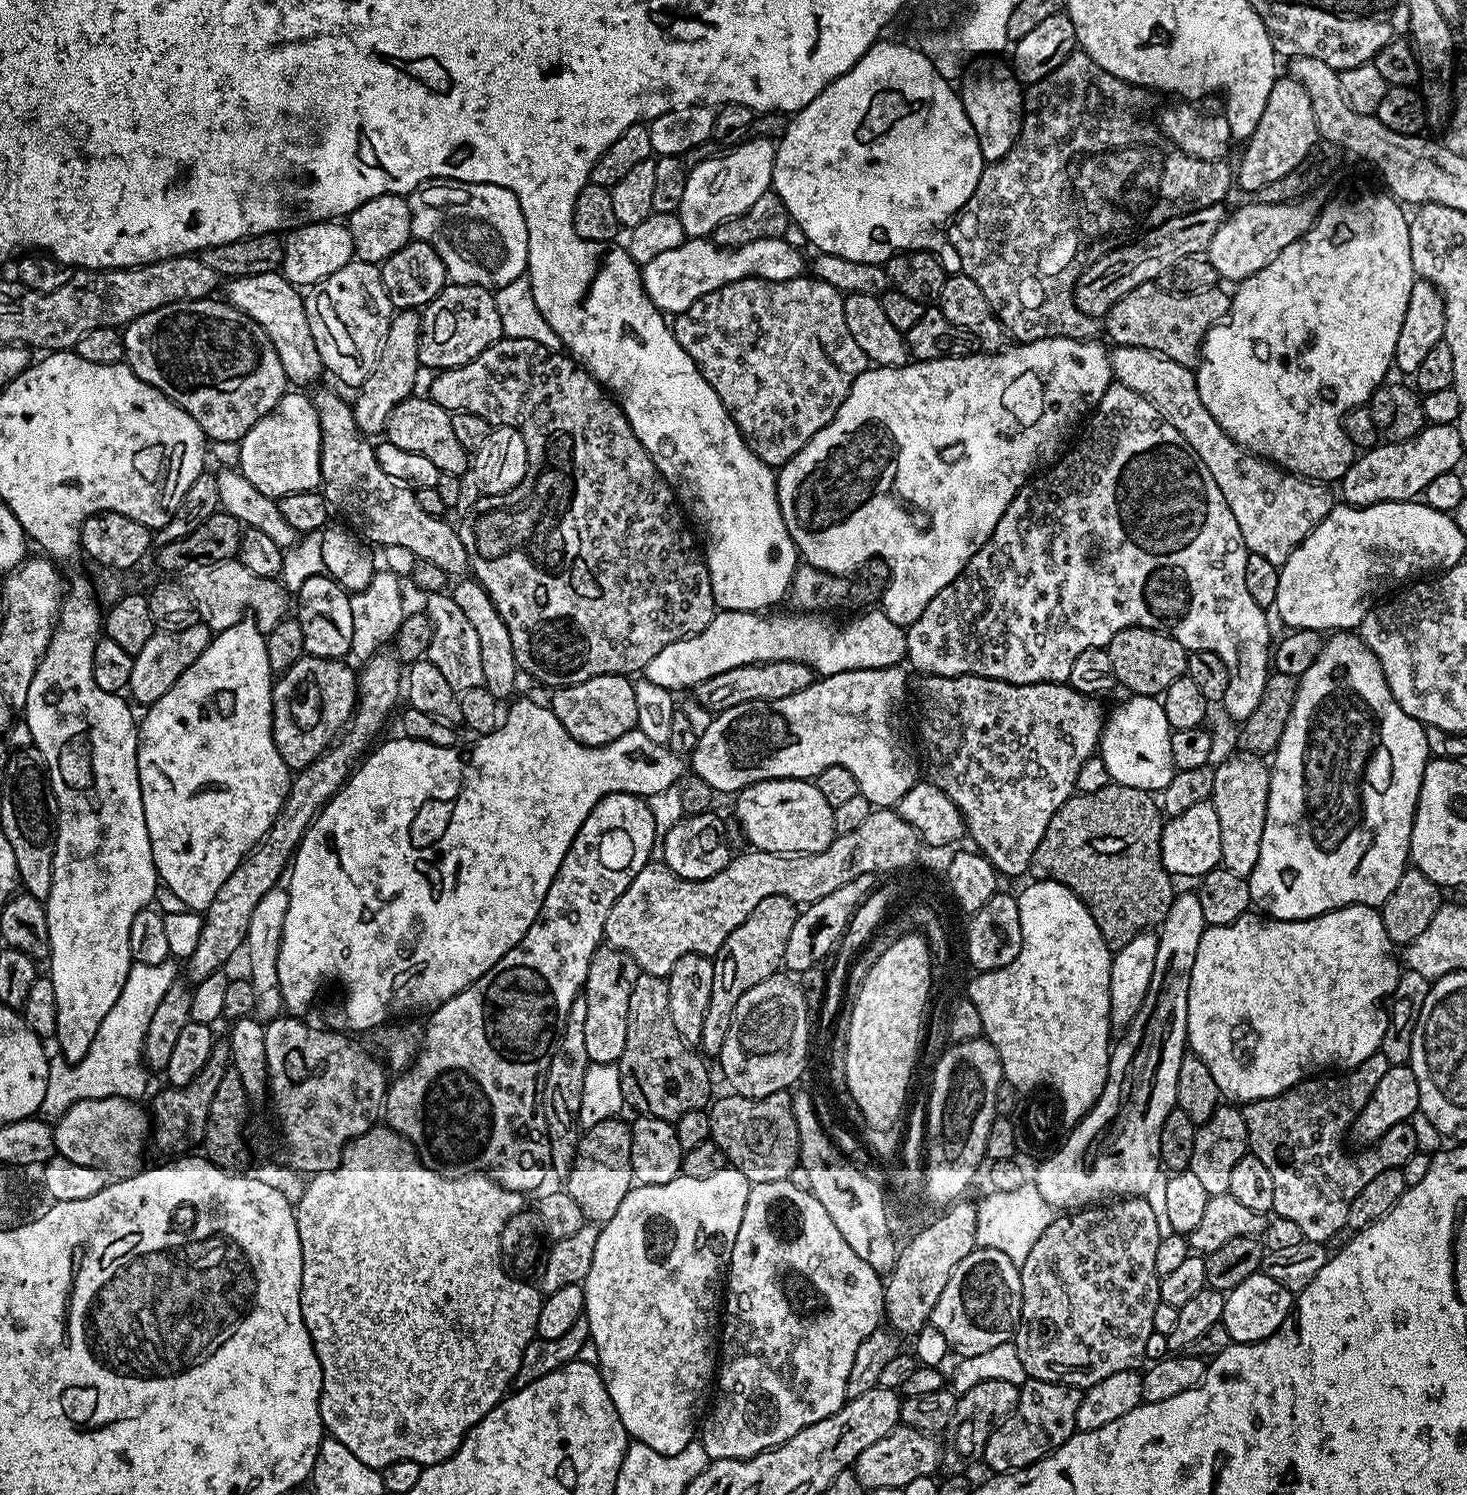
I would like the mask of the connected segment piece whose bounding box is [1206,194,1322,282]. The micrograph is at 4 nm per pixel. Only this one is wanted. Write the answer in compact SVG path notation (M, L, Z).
M1309 194L1287 204L1252 202L1245 208L1238 209L1233 216L1231 213L1206 249L1208 260L1214 270L1218 270L1221 281L1239 282L1258 274L1258 270L1274 262L1274 258L1278 258L1278 254L1286 250L1290 242L1302 238L1302 234L1311 230L1322 207L1321 201L1316 201L1314 197L1315 195Z

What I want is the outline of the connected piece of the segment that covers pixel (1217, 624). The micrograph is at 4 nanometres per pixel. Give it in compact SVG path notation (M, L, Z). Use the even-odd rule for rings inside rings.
M1113 382L1106 390L1106 394L1102 394L1099 406L1091 413L1087 424L1088 433L1086 433L1080 441L1078 441L1079 439L1075 441L1075 444L1077 443L1076 449L1074 449L1074 444L1074 447L1071 450L1065 451L1051 467L1033 476L1028 483L1024 484L1018 490L1018 494L1012 499L1010 506L1006 506L1006 514L1002 514L998 526L994 526L994 530L990 534L988 541L970 557L966 567L956 575L954 583L947 584L944 589L929 602L926 606L926 610L922 610L922 614L919 618L917 618L913 624L907 625L907 663L911 665L913 669L916 667L918 671L924 672L923 675L925 677L974 675L989 676L992 680L1005 680L1007 684L1062 684L1068 679L1070 666L1074 666L1074 658L1078 658L1078 654L1082 654L1082 650L1107 648L1108 643L1120 632L1126 631L1127 628L1155 628L1159 631L1168 633L1169 636L1173 636L1190 654L1194 652L1213 652L1220 656L1229 666L1230 700L1236 703L1229 706L1228 716L1232 720L1237 720L1237 722L1248 720L1250 716L1254 714L1254 710L1258 706L1258 702L1266 690L1266 682L1270 675L1269 669L1264 669L1264 643L1268 640L1268 620L1264 617L1267 616L1265 609L1260 608L1258 602L1254 602L1254 598L1250 598L1250 593L1246 591L1246 558L1248 557L1249 550L1244 544L1242 530L1238 530L1238 522L1234 522L1234 514L1230 514L1230 506L1226 506L1226 498L1222 498L1222 490L1218 490L1218 482L1214 482L1210 470L1206 470L1206 462L1202 462L1202 458L1198 458L1198 454L1192 449L1190 442L1186 442L1186 438L1182 438L1182 434L1178 434L1178 430L1174 430L1174 426L1171 422L1169 422L1149 400L1142 398L1142 394L1130 390L1130 386L1122 386L1121 384Z

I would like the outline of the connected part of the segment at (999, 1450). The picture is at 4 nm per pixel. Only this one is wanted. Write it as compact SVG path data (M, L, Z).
M1031 1378L1019 1385L1019 1389L1016 1409L996 1425L984 1447L983 1463L988 1463L993 1468L991 1471L996 1474L1030 1467L1063 1446L1076 1432L1081 1389Z

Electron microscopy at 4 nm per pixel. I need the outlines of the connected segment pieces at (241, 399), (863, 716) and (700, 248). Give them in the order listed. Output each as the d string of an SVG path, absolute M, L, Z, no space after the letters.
M216 299L179 300L173 304L162 306L158 310L150 310L150 314L142 314L142 318L134 318L134 322L127 324L122 332L124 360L128 367L131 368L132 373L138 378L142 378L142 382L154 386L162 395L170 398L178 405L179 408L186 410L186 414L190 414L190 418L194 418L194 422L198 422L198 426L204 431L208 440L236 442L241 440L263 416L270 414L270 410L274 410L277 402L284 397L285 391L289 387L289 382L288 375L282 370L282 358L278 358L278 350L270 342L266 330L262 330L262 326L258 322L254 322L246 314L242 314L234 305L225 302L223 299L220 299L221 301Z
M897 666L884 669L855 669L852 672L836 673L833 676L816 678L808 689L792 693L788 697L778 698L774 701L747 701L744 704L730 706L724 712L717 712L711 717L713 720L705 728L703 725L702 731L699 733L696 748L690 757L691 771L698 778L702 778L702 782L706 782L712 788L713 793L732 792L731 794L739 794L743 788L748 788L763 780L812 780L819 776L822 770L826 770L830 766L842 766L846 770L850 770L850 774L854 774L860 787L860 795L865 796L877 809L895 809L901 798L918 783L918 776L912 773L912 768L908 765L908 748L904 745L899 730L896 729L896 719L900 716L896 707L903 702L904 691L908 688L907 671L909 672L907 667Z
M778 237L758 238L757 241L746 242L745 245L739 245L736 248L722 248L708 238L688 238L674 250L666 250L666 254L658 254L653 261L643 265L641 280L647 297L654 302L656 308L665 314L679 314L690 310L690 306L694 306L694 302L698 302L698 298L702 298L730 282L753 278L770 282L786 282L805 275L806 258L804 262L803 254L789 240Z

